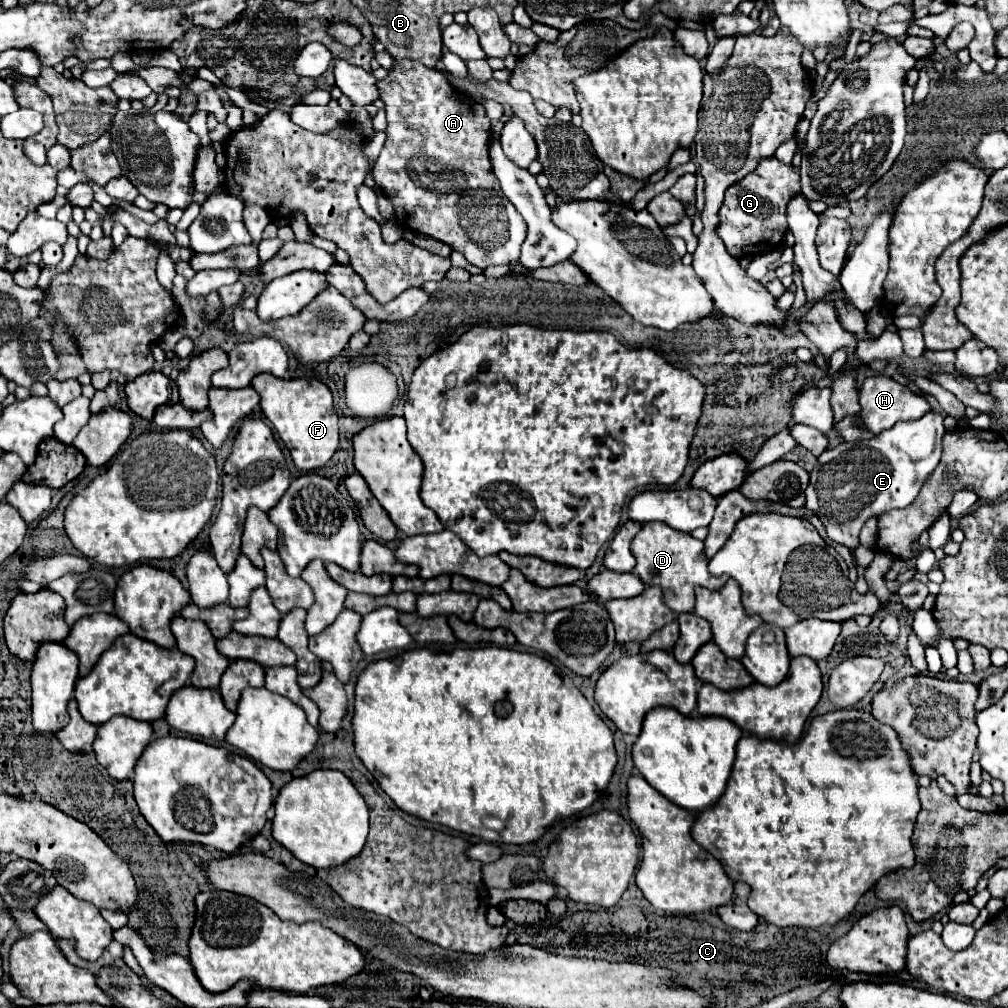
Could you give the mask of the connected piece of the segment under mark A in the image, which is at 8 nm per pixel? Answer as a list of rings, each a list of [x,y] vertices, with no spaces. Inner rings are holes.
[[[414,60],[396,62],[396,68],[388,72],[378,86],[382,92],[382,102],[386,104],[388,128],[386,144],[374,164],[372,174],[376,184],[394,204],[396,222],[402,228],[414,230],[416,234],[426,234],[452,246],[478,268],[518,262],[520,246],[526,238],[526,222],[510,200],[502,196],[498,178],[492,174],[488,156],[490,118],[486,116],[482,104],[454,90],[442,72],[426,68]]]

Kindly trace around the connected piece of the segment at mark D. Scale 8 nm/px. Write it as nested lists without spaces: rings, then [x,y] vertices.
[[[644,524],[638,536],[632,540],[632,552],[636,558],[634,574],[646,586],[662,588],[662,602],[676,614],[692,612],[694,608],[694,586],[704,586],[708,590],[720,590],[726,584],[726,576],[712,576],[708,572],[708,560],[704,556],[704,542],[692,538],[686,532],[674,532],[666,524]]]

